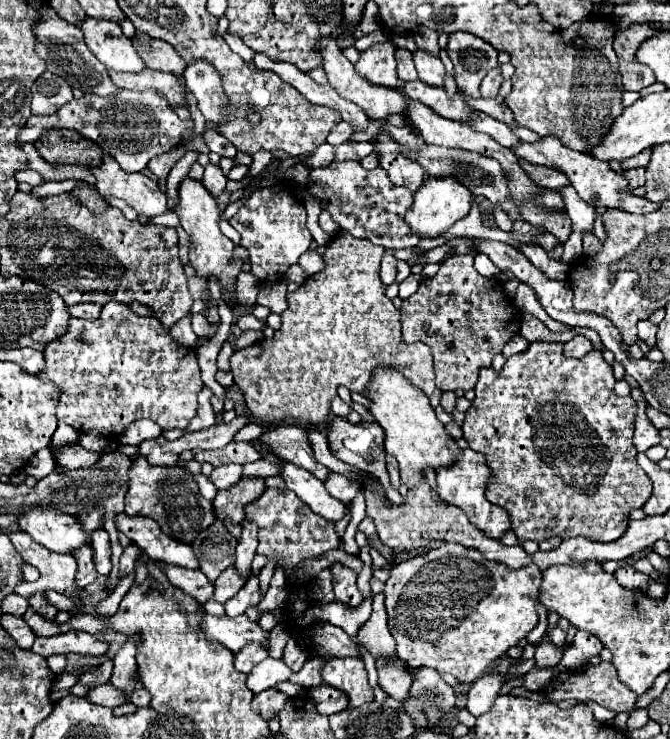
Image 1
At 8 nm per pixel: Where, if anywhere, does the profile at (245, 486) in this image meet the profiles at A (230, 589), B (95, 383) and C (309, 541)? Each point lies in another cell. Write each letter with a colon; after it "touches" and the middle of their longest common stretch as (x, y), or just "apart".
A: apart
B: apart
C: touches (252, 501)

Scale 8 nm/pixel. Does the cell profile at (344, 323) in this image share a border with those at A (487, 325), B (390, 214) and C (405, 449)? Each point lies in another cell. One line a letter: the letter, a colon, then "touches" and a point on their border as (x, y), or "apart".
A: touches (424, 344)
B: touches (363, 238)
C: touches (405, 377)

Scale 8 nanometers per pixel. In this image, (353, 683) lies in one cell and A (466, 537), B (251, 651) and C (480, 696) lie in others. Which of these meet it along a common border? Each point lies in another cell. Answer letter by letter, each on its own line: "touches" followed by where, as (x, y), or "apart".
A: apart
B: apart
C: apart

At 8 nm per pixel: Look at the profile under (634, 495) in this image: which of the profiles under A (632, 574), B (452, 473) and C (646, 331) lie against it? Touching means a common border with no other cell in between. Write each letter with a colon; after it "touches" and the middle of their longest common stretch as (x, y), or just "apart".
A: apart
B: touches (489, 485)
C: apart

